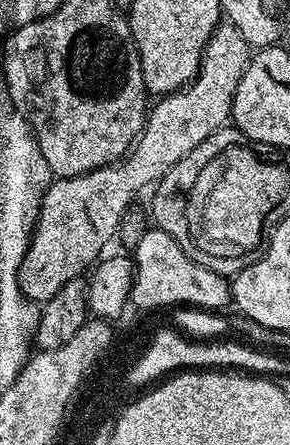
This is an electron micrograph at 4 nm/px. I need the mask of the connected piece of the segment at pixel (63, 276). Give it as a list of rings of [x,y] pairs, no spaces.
[[[221,21],[206,44],[200,73],[181,90],[163,95],[157,101],[160,103],[157,106],[155,103],[149,109],[148,117],[144,119],[144,130],[136,139],[132,149],[120,161],[112,163],[111,166],[91,170],[89,174],[79,174],[73,178],[56,178],[53,181],[42,200],[40,215],[32,238],[28,242],[26,256],[22,256],[22,264],[18,272],[18,284],[31,302],[37,304],[48,302],[50,296],[54,296],[54,292],[62,288],[62,284],[81,277],[85,273],[84,269],[87,271],[95,267],[98,259],[105,253],[104,245],[111,238],[113,241],[117,237],[120,221],[129,213],[131,206],[128,205],[135,200],[136,193],[144,189],[147,191],[149,187],[159,182],[171,166],[182,160],[182,156],[198,148],[202,140],[209,138],[215,130],[221,129],[231,119],[234,92],[238,88],[238,80],[242,80],[242,72],[248,67],[249,57],[250,47],[242,32],[238,32],[233,22]]]

